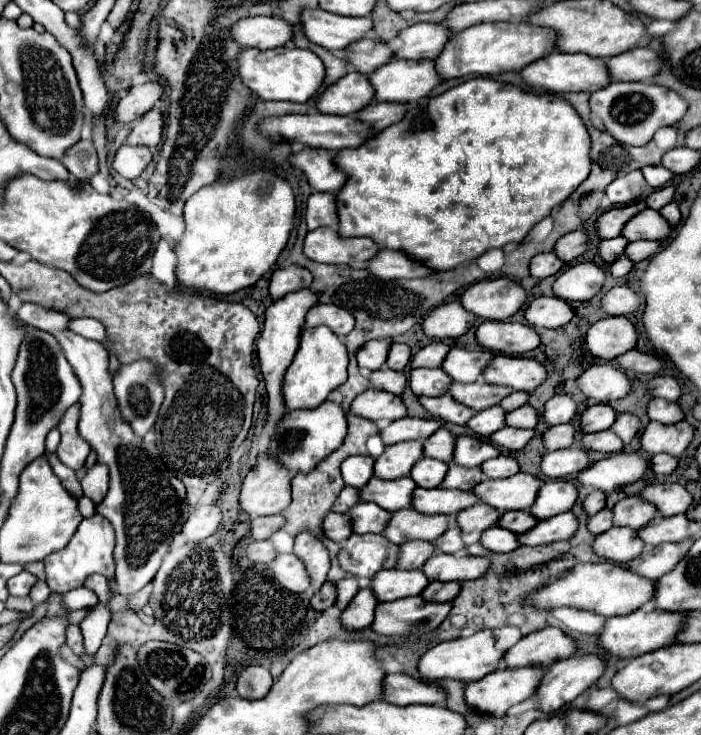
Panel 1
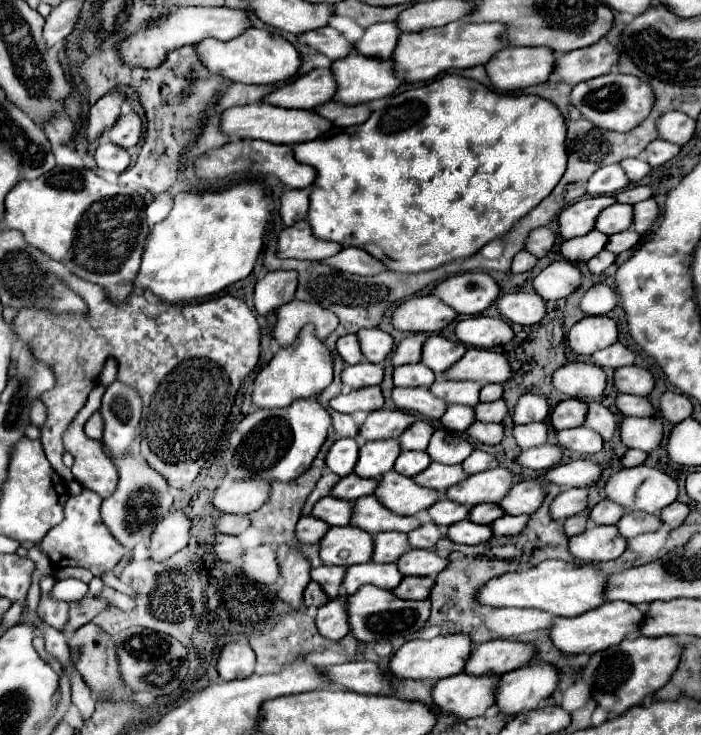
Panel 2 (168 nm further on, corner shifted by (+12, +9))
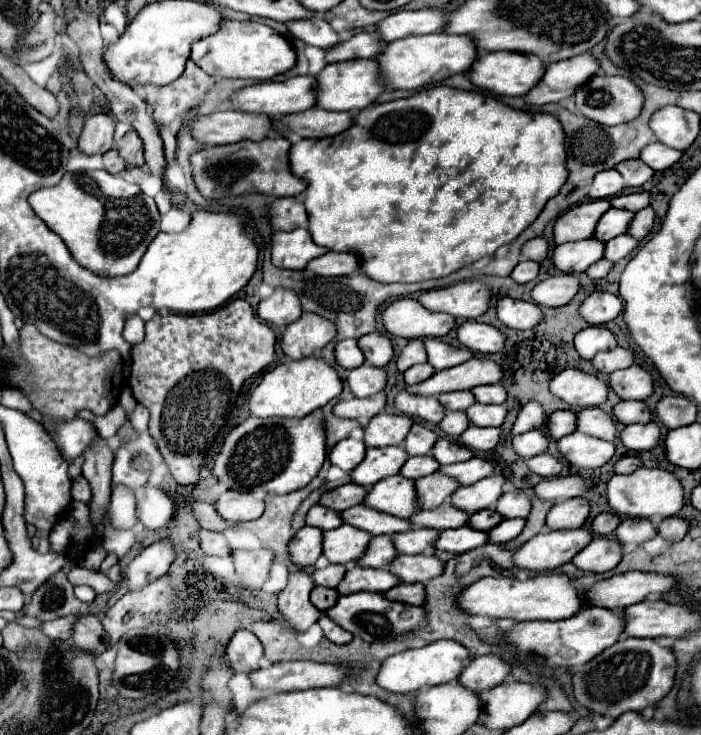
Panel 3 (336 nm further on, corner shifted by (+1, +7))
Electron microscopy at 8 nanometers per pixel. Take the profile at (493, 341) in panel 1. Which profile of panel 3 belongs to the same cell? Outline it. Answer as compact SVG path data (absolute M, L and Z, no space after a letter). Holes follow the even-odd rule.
M463 322L457 330L457 340L469 348L471 352L481 352L481 354L493 354L499 352L505 344L505 336L489 326L489 324L479 324L479 322Z

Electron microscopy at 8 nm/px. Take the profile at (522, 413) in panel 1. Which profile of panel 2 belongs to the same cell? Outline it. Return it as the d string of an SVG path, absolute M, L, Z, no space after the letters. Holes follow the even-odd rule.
M496 400L490 404L476 404L476 420L480 422L502 422L508 414L506 402Z

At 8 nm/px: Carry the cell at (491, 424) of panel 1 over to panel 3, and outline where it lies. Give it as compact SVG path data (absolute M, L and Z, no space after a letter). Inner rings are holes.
M445 412L443 420L439 422L439 428L451 438L459 438L469 428L467 414L465 412Z

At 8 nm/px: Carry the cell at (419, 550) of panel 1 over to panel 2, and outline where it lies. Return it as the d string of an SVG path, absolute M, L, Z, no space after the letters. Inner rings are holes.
M380 532L374 536L374 562L396 562L412 546L404 532Z

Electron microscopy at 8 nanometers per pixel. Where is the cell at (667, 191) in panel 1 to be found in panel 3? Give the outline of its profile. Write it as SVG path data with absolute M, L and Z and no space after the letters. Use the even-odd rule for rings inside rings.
M633 192L633 194L621 194L609 200L613 208L623 208L631 212L639 212L649 204L649 194L647 192Z

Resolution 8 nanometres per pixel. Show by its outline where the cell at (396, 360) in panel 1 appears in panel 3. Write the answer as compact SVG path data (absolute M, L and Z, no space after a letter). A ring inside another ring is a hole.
M371 332L363 338L359 338L357 346L365 354L365 362L371 364L371 366L383 368L383 366L387 366L387 362L393 356L393 346L391 346L389 338L379 334L379 332Z

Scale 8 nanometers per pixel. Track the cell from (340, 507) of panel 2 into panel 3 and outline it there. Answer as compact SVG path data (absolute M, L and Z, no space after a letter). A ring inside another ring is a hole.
M315 504L315 506L311 506L311 510L307 512L305 524L307 524L307 526L321 528L321 530L331 530L331 528L339 528L339 526L343 524L343 520L341 520L341 516L339 516L335 510Z

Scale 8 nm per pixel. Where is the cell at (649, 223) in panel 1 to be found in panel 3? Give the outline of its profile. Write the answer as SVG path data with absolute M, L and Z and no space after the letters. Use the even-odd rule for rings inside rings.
M609 208L597 222L593 238L607 242L619 234L625 234L629 228L629 222L633 218L633 212L627 210L619 210L619 208Z

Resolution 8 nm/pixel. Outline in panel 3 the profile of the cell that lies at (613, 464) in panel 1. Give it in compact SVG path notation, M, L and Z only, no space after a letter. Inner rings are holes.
M555 476L541 480L533 492L541 500L567 500L567 498L577 498L585 496L587 484L581 476Z

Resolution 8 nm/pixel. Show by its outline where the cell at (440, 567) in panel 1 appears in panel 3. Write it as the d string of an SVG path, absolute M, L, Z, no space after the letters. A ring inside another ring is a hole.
M415 554L415 556L395 556L387 566L401 582L421 582L427 584L431 578L437 578L443 572L443 562L433 554Z

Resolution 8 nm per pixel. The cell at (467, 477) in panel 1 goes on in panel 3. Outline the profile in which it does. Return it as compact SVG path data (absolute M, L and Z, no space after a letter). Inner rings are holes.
M429 474L415 480L415 492L417 492L417 508L419 510L431 510L441 506L455 490L459 488L457 480L445 474Z

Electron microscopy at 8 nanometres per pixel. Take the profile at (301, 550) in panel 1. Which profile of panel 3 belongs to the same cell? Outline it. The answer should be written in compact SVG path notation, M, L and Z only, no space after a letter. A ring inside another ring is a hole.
M299 570L297 574L289 576L287 588L279 594L279 612L295 632L305 632L321 616L321 612L309 600L313 586L313 578Z

